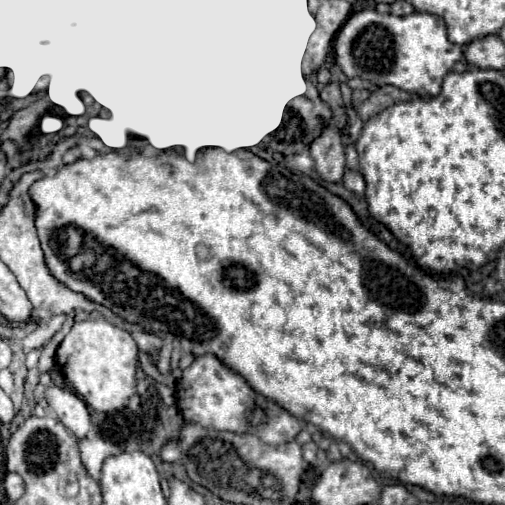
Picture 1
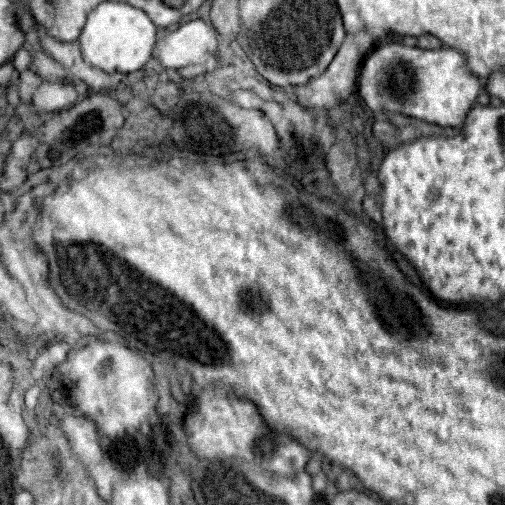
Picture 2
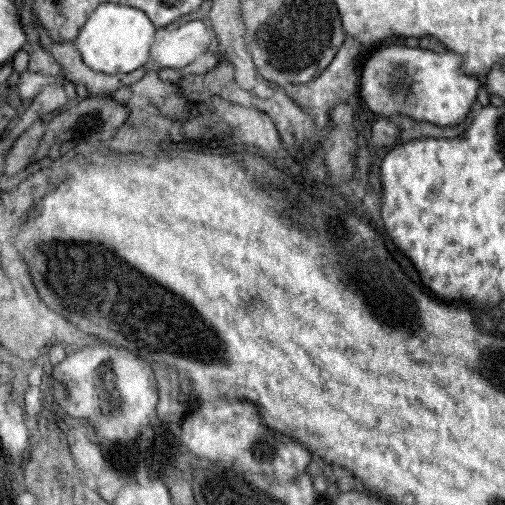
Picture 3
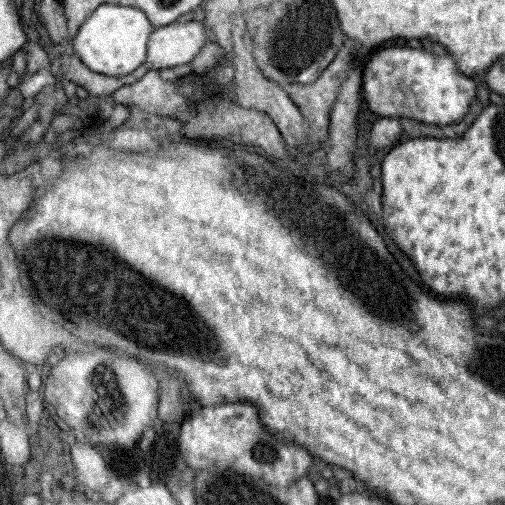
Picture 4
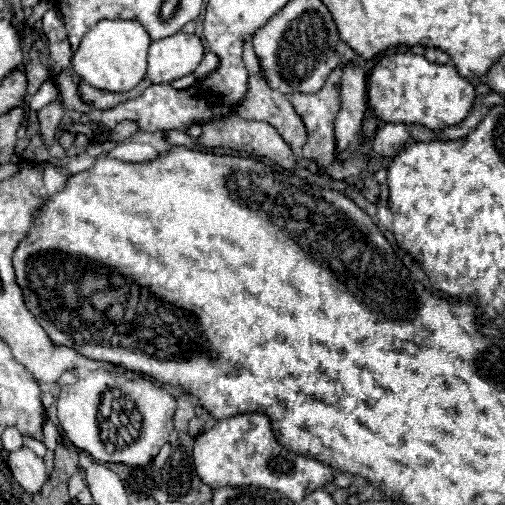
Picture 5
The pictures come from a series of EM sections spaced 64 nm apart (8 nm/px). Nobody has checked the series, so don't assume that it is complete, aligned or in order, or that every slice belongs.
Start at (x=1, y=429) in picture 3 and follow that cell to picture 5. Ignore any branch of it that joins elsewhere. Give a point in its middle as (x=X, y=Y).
(x=28, y=469)

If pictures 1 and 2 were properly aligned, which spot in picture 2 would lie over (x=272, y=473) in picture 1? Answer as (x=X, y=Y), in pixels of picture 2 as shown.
(x=279, y=500)

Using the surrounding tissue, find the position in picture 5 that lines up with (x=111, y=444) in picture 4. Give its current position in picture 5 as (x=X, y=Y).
(x=126, y=459)

